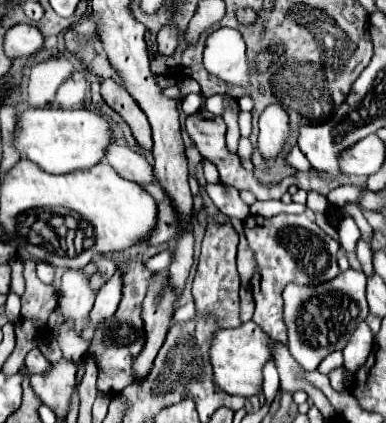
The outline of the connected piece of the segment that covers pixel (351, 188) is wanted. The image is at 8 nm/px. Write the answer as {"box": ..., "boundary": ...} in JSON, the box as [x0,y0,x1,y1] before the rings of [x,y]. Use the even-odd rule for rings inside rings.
{"box":[327,183,360,207],"boundary":[[[356,183],[341,185],[327,195],[331,204],[338,207],[343,207],[346,203],[351,201],[357,201],[360,195],[360,185]]]}

